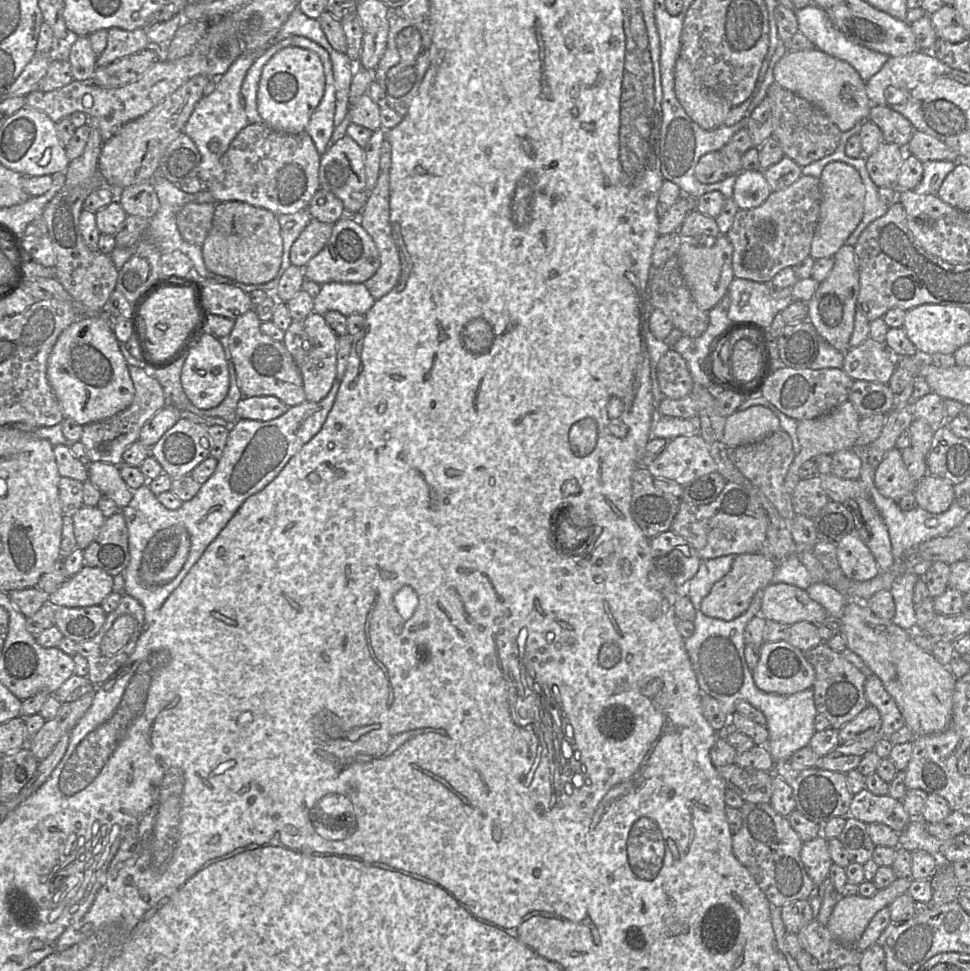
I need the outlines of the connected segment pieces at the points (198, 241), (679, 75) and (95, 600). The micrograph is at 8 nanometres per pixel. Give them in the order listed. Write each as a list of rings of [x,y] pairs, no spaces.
[[[187,203],[176,214],[181,237],[190,244],[203,245],[212,227],[216,203]]]
[[[681,55],[675,63],[674,87],[683,109],[701,128],[712,130],[724,125],[732,106],[700,84],[690,64]]]
[[[83,566],[81,570],[69,577],[58,589],[49,594],[48,602],[54,607],[89,607],[100,605],[112,592],[113,576],[98,567]]]

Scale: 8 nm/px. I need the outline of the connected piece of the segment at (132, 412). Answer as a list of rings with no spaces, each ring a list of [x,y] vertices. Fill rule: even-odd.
[[[128,365],[128,370],[134,386],[132,403],[126,409],[107,419],[83,426],[80,442],[85,448],[89,462],[121,465],[124,451],[139,440],[143,425],[165,406],[163,389],[151,372],[132,365]]]

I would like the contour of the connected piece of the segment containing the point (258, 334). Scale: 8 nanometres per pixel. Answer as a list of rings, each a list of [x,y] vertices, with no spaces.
[[[254,308],[235,321],[226,348],[234,365],[238,387],[243,397],[275,396],[288,407],[306,401],[301,373],[283,342],[275,341],[260,330]]]

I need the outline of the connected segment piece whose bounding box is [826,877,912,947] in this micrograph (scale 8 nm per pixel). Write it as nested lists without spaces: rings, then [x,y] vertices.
[[[896,878],[888,887],[870,897],[841,896],[827,923],[831,934],[842,944],[857,947],[865,929],[874,915],[907,892],[912,878]]]

